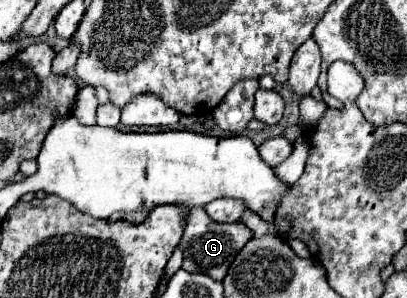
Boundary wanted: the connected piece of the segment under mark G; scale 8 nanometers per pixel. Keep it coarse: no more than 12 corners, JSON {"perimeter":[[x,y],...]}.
{"perimeter":[[193,208],[179,242],[183,270],[223,280],[253,238]]}

